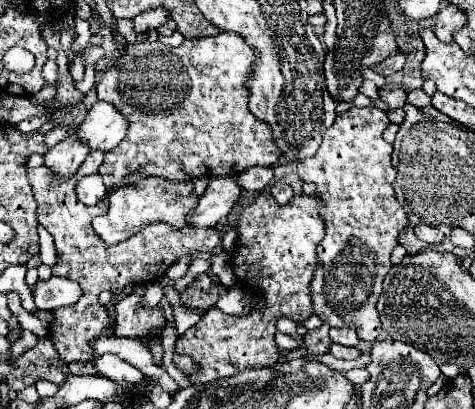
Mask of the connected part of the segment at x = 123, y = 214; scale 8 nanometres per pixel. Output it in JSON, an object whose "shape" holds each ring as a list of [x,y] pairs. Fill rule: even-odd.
{"shape":[[[141,177],[137,183],[127,183],[111,189],[107,193],[107,199],[109,199],[109,211],[93,219],[93,229],[103,241],[121,243],[123,239],[129,239],[131,235],[139,233],[143,227],[151,223],[163,221],[173,225],[175,229],[187,227],[191,223],[189,215],[197,203],[197,193],[191,181],[169,181],[165,177]]]}

